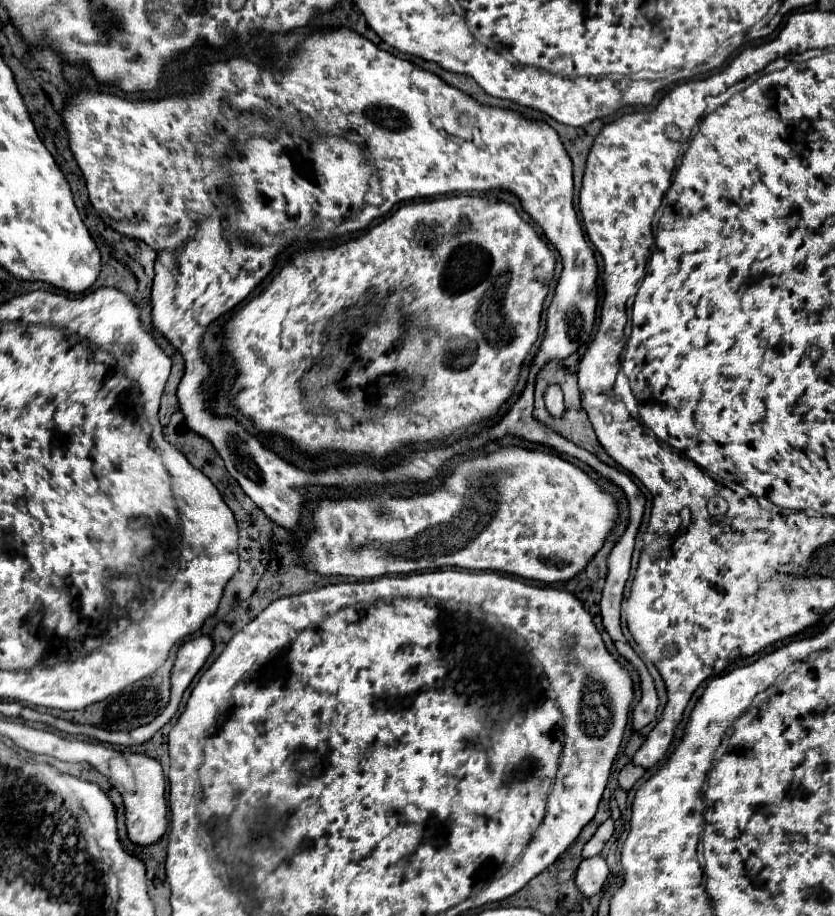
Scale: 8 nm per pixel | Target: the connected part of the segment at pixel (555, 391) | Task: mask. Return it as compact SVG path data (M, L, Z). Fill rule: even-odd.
M551 383L545 391L545 405L549 409L549 413L553 417L559 417L563 411L565 411L565 405L563 405L563 393L561 393L561 387Z

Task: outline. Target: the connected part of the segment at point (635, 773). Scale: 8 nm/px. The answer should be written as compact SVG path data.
M627 763L627 765L621 769L621 773L619 773L619 785L621 785L625 791L629 791L629 789L633 787L633 783L635 783L643 773L645 773L643 767L633 765L633 763Z

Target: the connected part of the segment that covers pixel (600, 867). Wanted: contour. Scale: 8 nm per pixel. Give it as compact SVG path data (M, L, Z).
M595 855L595 857L581 861L577 875L575 875L575 883L585 897L591 897L601 891L607 877L609 877L609 867L605 859L601 855Z

